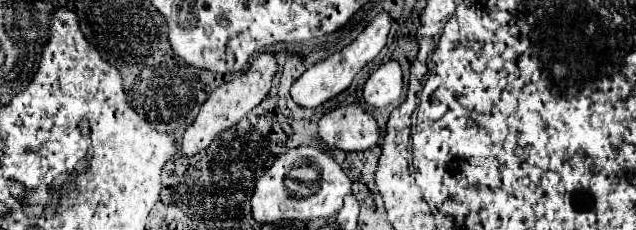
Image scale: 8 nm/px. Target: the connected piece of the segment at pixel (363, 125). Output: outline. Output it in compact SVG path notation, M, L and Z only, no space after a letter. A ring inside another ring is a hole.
M352 103L336 107L318 123L318 137L342 151L366 151L380 139L376 117L366 107Z

